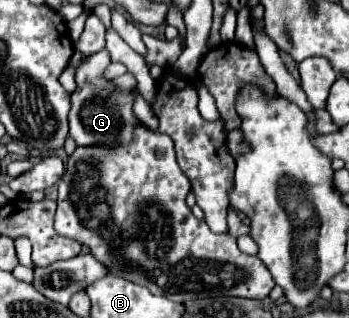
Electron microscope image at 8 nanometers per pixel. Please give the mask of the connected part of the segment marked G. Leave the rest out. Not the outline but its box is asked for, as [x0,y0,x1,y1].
[68,50,138,146]

